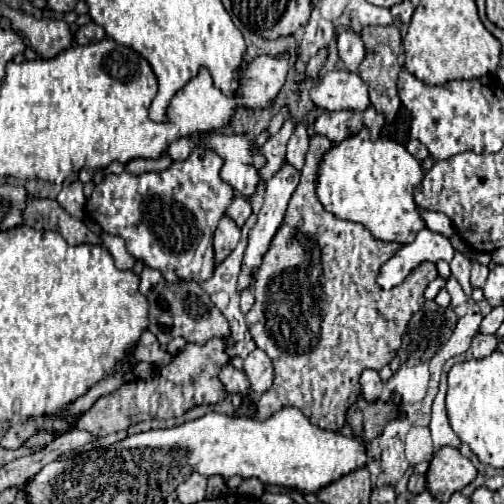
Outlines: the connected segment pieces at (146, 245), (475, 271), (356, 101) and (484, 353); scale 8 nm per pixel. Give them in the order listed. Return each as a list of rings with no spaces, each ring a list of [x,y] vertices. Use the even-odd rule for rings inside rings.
[[[196,147],[186,161],[176,161],[162,173],[106,175],[86,203],[86,213],[104,233],[122,237],[132,257],[158,269],[170,283],[178,281],[176,269],[194,259],[204,231],[214,231],[234,199],[234,189],[220,179],[222,157],[212,149]]]
[[[474,261],[472,263],[472,275],[470,275],[472,287],[482,287],[486,283],[486,277],[488,277],[488,267],[484,267],[478,261]]]
[[[334,69],[320,77],[312,89],[310,97],[316,107],[328,109],[328,111],[340,111],[340,109],[368,109],[368,89],[366,83],[358,77],[358,73],[350,73],[344,69]]]
[[[478,333],[472,339],[472,357],[474,359],[488,357],[490,353],[496,351],[496,345],[498,345],[498,339],[494,335],[482,335],[482,333]]]

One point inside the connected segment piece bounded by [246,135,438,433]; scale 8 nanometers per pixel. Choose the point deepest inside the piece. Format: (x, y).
(320, 316)

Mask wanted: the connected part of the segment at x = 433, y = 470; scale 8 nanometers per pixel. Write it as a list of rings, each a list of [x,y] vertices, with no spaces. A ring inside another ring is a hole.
[[[442,447],[430,461],[426,487],[436,501],[448,501],[452,493],[464,489],[478,475],[470,459],[462,457],[454,447]]]

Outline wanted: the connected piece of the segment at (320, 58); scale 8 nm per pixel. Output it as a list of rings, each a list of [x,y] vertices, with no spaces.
[[[320,49],[318,55],[314,55],[314,57],[308,61],[306,71],[304,71],[304,77],[306,77],[306,79],[316,79],[318,73],[320,73],[320,67],[322,67],[324,61],[326,61],[326,57],[328,57],[328,51],[326,51],[326,49]]]

